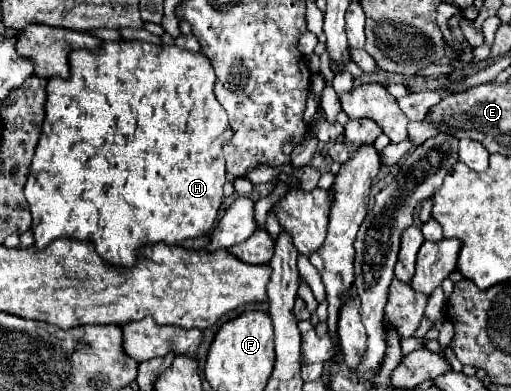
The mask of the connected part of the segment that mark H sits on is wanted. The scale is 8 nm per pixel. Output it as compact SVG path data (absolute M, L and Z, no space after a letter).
M105 42L103 48L99 52L89 52L89 50L75 50L69 54L69 66L71 66L71 76L67 80L63 78L49 78L49 84L47 84L47 102L45 102L45 122L43 122L43 132L41 132L41 140L37 144L37 150L35 150L35 158L33 158L33 164L31 164L31 174L27 178L27 184L25 184L25 198L29 202L29 210L31 210L31 216L33 216L33 224L31 224L31 232L33 232L33 238L35 238L35 248L45 248L53 238L71 238L71 240L83 240L83 242L91 242L95 248L97 248L97 254L107 260L111 266L117 266L117 268L131 268L139 262L141 258L141 252L143 248L147 246L155 246L159 242L167 242L167 244L179 244L183 240L193 240L193 238L201 238L205 234L211 232L211 228L215 226L215 220L217 220L217 214L219 214L219 208L221 208L221 202L223 202L223 184L225 184L225 158L221 154L221 144L231 138L231 130L229 130L229 124L227 124L227 114L225 110L219 106L219 100L215 96L215 72L213 72L213 66L209 62L207 56L203 54L193 54L189 50L183 50L179 46L155 46L155 44L147 44L147 42L121 42L121 44L115 44L115 42Z

